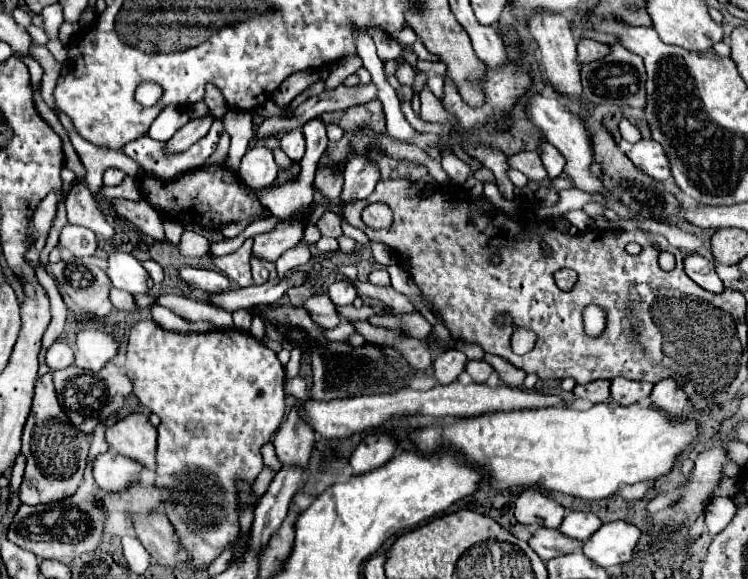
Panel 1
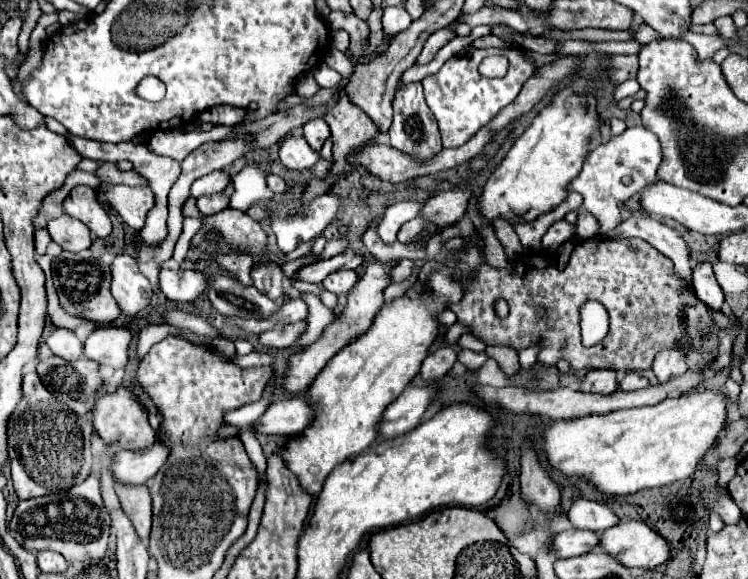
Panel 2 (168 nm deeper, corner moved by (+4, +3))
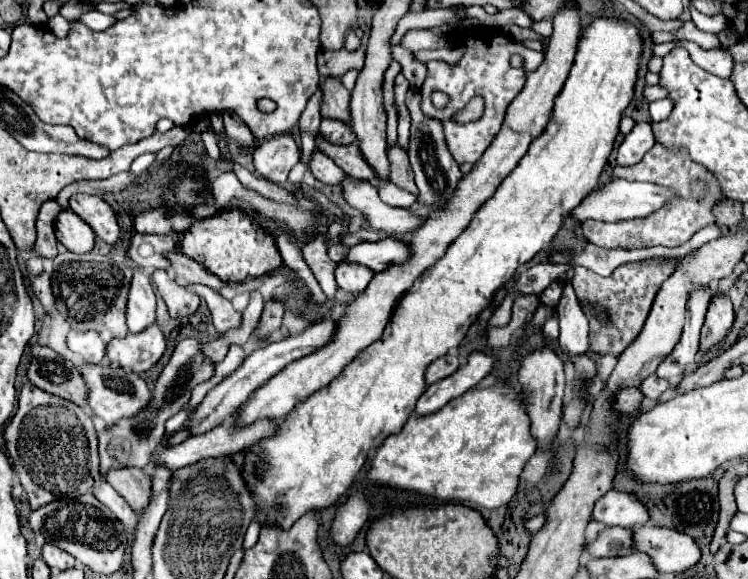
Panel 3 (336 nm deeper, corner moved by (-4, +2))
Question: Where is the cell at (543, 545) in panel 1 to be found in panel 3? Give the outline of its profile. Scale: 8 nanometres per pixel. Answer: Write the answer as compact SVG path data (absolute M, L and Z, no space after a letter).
M609 527L597 535L595 541L585 543L585 551L591 557L619 557L633 551L631 529Z

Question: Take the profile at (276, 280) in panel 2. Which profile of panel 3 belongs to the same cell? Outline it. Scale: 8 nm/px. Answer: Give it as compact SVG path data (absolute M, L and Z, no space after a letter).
M269 299L269 301L265 303L263 317L261 317L261 323L259 323L259 337L267 337L271 331L279 329L281 319L283 319L283 311L285 311L283 301Z

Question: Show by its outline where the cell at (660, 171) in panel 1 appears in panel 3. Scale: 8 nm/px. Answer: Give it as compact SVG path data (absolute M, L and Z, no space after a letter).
M637 123L629 135L625 135L623 143L617 151L617 165L631 167L637 165L643 155L655 145L655 137L649 123Z

